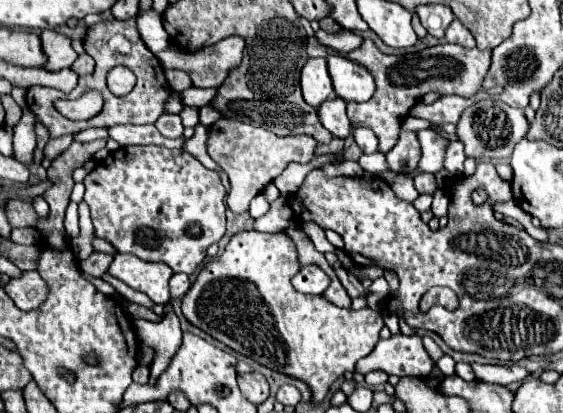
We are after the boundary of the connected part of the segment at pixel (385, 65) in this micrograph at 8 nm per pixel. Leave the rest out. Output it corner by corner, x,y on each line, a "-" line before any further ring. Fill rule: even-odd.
364,39
362,47
346,53
344,57
364,65
376,79
376,93
366,103
348,103
348,117
356,125
370,127
378,135
378,151
388,153
396,141
402,127
402,119
408,111
430,91
438,91
442,95
460,95
472,97
490,67
490,51
480,49
464,49
460,45
438,43
418,53
406,55
384,55
370,39

